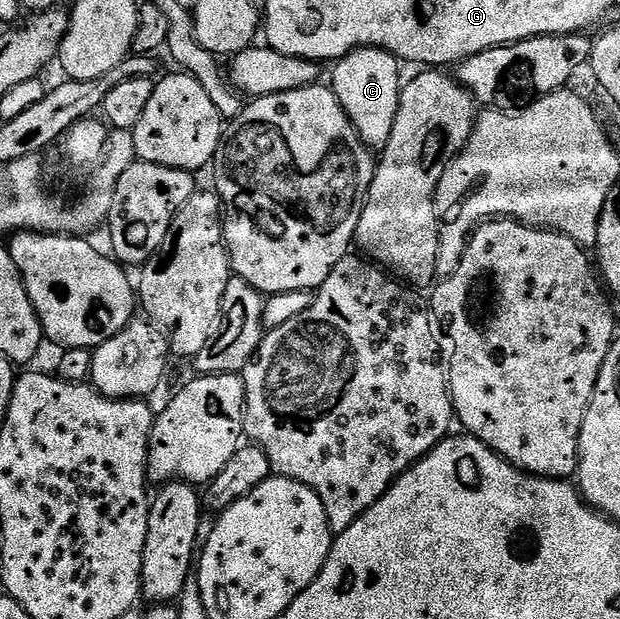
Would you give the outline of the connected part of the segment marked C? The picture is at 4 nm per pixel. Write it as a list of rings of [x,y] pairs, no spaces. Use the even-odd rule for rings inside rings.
[[[355,49],[347,57],[340,58],[333,66],[334,81],[332,88],[340,107],[356,127],[358,138],[371,151],[380,151],[392,139],[392,123],[396,123],[398,100],[402,94],[404,77],[398,74],[398,58],[387,53],[385,49]]]

